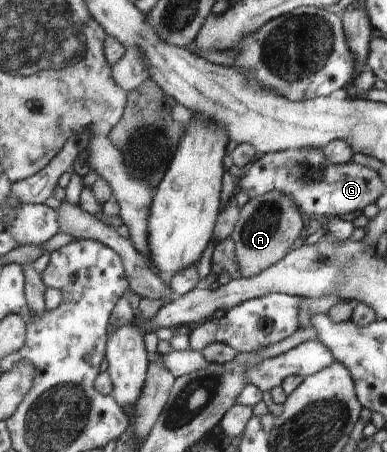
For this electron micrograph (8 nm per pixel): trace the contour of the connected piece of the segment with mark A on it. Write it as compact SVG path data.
M278 190L250 198L240 208L236 226L230 236L235 244L239 277L248 278L264 273L264 270L287 256L286 252L300 238L304 226L298 209L288 194L280 194Z

